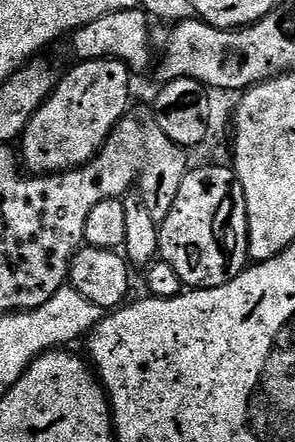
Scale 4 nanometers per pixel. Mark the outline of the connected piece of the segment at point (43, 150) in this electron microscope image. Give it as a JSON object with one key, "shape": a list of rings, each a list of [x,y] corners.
{"shape":[[[102,58],[92,62],[79,62],[60,77],[55,90],[44,100],[43,106],[29,120],[21,137],[21,162],[32,175],[62,174],[65,170],[75,170],[94,158],[99,149],[107,143],[107,137],[115,131],[115,125],[128,113],[127,101],[131,98],[132,71],[124,62],[113,58]]]}

